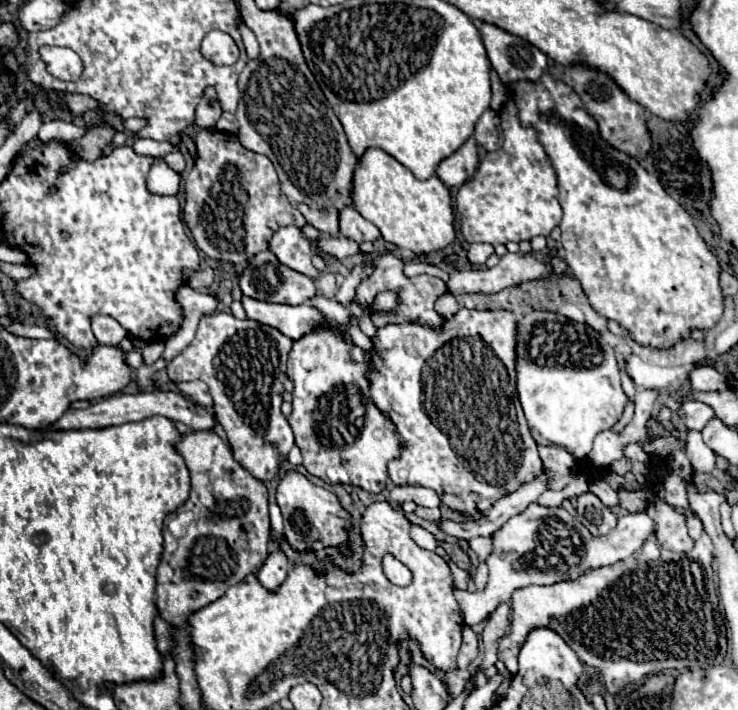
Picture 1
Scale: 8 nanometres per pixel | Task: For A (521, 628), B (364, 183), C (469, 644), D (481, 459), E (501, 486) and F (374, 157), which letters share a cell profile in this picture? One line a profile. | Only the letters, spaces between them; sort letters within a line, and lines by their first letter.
A
B F
C
D E

